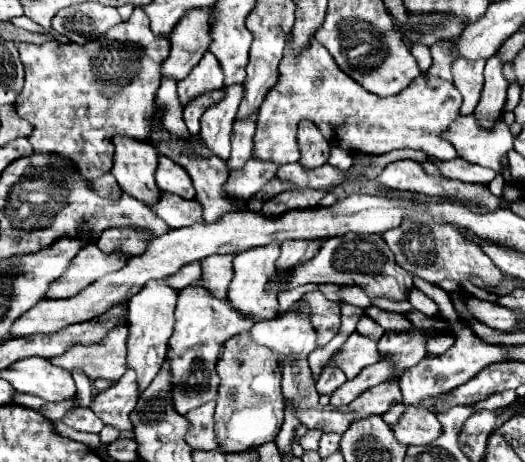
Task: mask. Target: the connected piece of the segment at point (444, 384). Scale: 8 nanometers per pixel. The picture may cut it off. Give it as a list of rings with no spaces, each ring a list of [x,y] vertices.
[[[413,278],[413,282],[431,300],[435,300],[435,304],[439,307],[442,318],[451,325],[455,342],[445,354],[441,354],[441,356],[425,356],[417,366],[403,370],[403,374],[399,376],[399,386],[401,386],[401,392],[403,392],[403,404],[407,404],[407,406],[415,406],[423,398],[437,396],[437,394],[449,392],[449,390],[465,384],[467,380],[471,380],[479,370],[483,370],[489,364],[509,360],[505,346],[501,346],[501,344],[489,344],[489,342],[477,338],[469,328],[466,328],[460,323],[459,314],[453,308],[449,294],[443,288],[439,288],[439,286],[431,284],[431,282],[425,282],[421,278]]]

